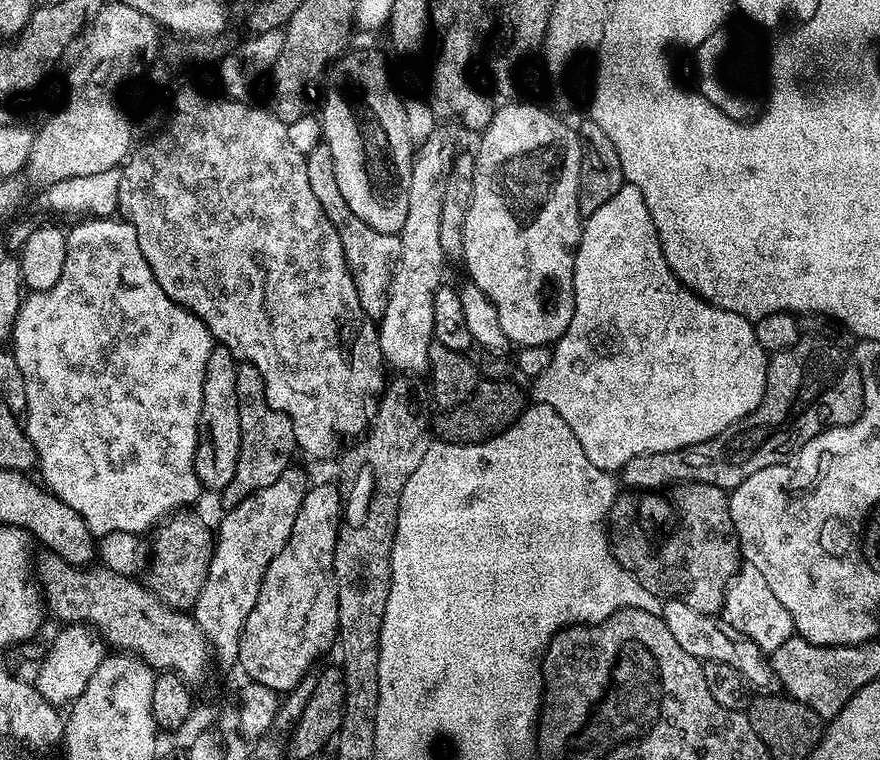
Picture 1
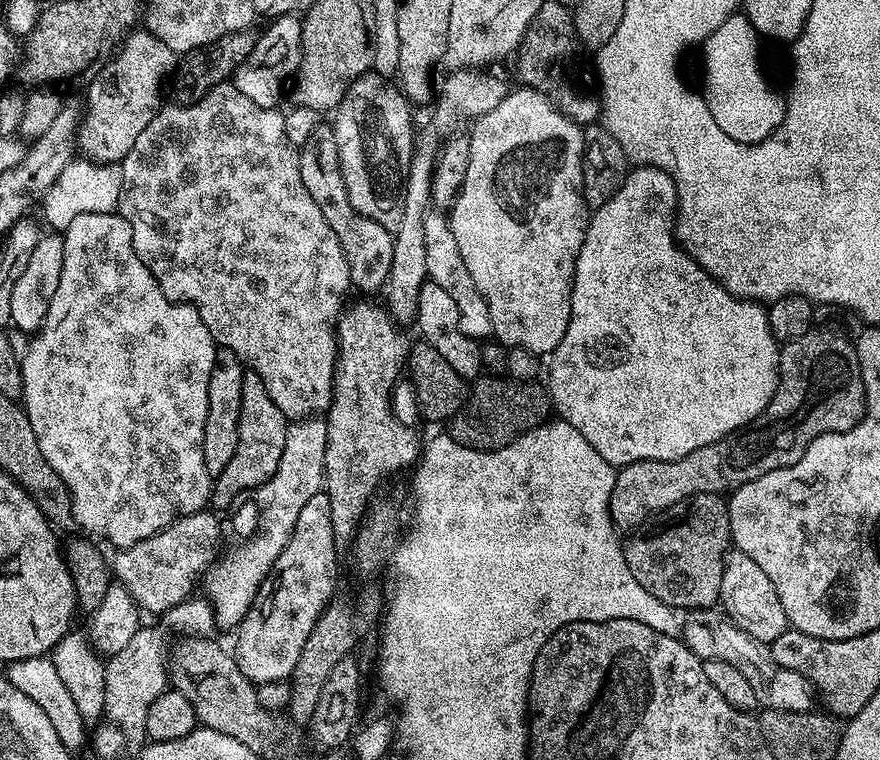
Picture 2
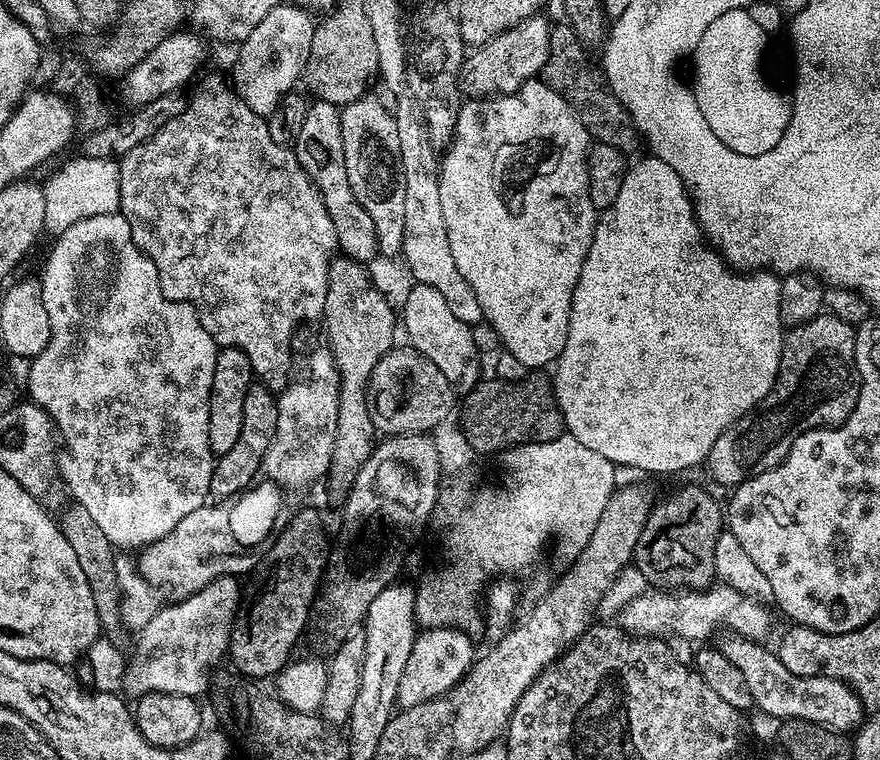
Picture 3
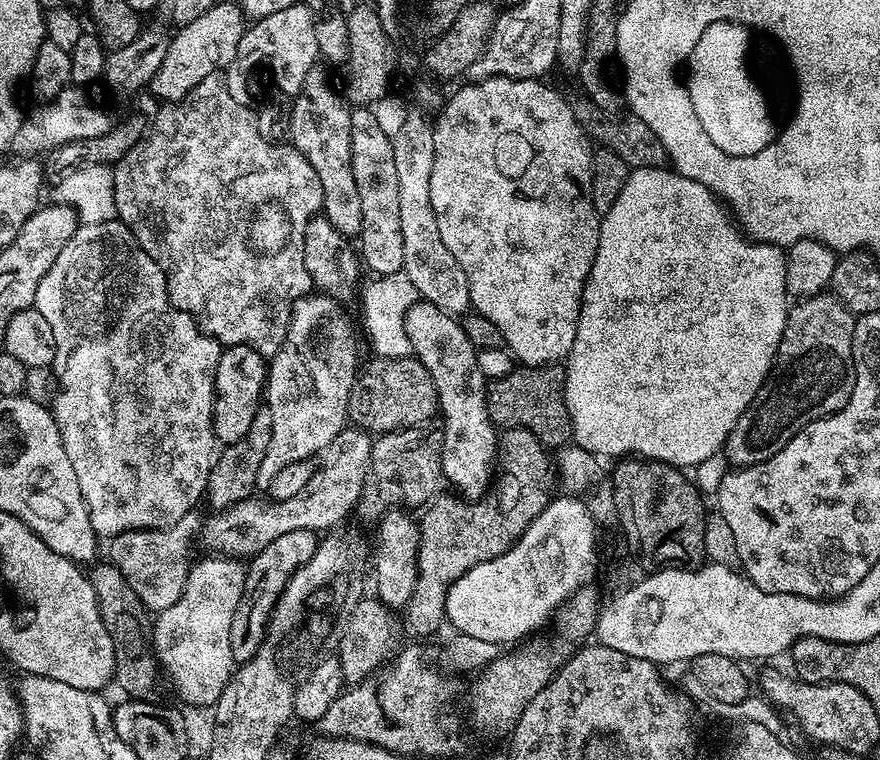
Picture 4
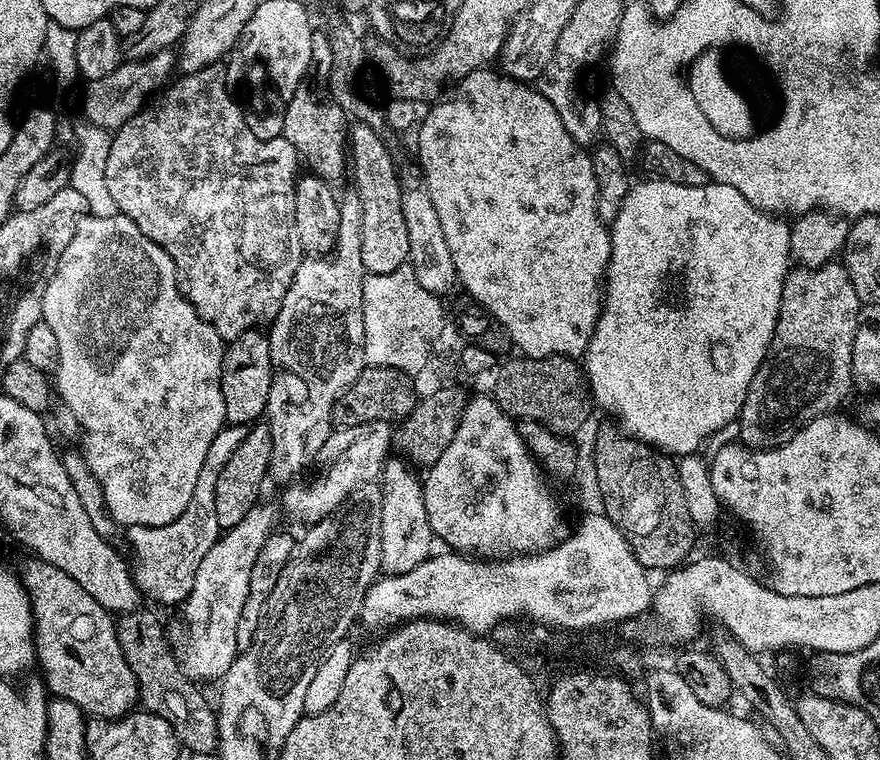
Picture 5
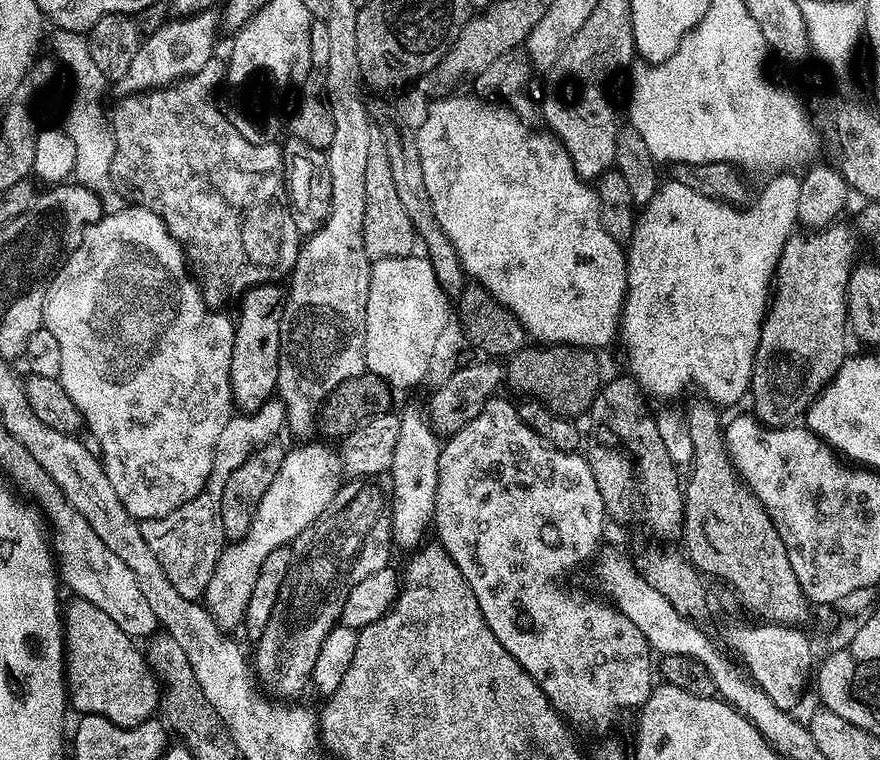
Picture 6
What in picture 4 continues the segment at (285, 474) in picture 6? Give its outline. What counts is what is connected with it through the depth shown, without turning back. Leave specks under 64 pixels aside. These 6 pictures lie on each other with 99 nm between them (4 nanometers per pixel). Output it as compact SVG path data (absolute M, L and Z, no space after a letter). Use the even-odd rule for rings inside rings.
M212 554L209 560L197 559L188 570L186 586L182 590L182 598L174 602L165 612L155 617L152 625L152 645L156 651L163 675L172 679L176 692L188 704L198 707L215 706L222 690L228 685L234 671L234 661L230 650L230 626L234 623L234 610L238 610L238 602L244 589L245 565L230 555Z

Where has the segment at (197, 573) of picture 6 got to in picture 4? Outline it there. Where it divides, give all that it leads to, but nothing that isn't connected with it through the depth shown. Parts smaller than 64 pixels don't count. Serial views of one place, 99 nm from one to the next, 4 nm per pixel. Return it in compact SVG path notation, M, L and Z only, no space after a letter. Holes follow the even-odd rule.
M196 510L187 512L169 528L143 528L111 537L110 562L122 574L122 578L130 582L130 590L138 594L149 613L165 612L174 606L174 602L178 602L178 598L182 598L188 570L194 563L192 539L195 541L201 535L202 516L198 513Z

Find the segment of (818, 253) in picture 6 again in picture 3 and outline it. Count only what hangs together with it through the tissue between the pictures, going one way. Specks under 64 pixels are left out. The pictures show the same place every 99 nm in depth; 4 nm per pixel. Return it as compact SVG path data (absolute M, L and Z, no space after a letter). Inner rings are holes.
M818 315L785 335L778 374L770 394L742 419L735 420L718 438L718 442L714 442L706 461L706 469L718 483L735 486L778 466L786 458L786 454L790 454L794 442L803 432L843 424L845 418L855 411L860 393L860 375L856 373L854 358L856 329L840 315L828 315Z

